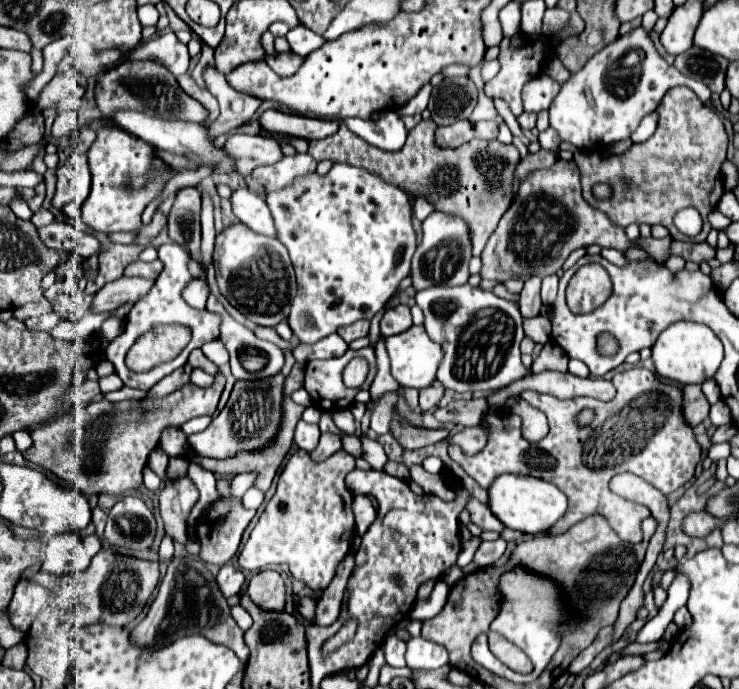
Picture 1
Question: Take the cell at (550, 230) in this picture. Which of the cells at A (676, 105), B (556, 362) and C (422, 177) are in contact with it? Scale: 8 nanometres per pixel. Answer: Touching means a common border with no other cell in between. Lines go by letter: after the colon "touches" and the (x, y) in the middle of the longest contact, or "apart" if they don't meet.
A: touches (590, 204)
B: apart
C: touches (504, 212)

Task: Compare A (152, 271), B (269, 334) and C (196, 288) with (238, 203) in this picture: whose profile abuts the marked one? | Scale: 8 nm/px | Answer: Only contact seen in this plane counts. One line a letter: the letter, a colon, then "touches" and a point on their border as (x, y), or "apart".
A: apart
B: apart
C: apart

